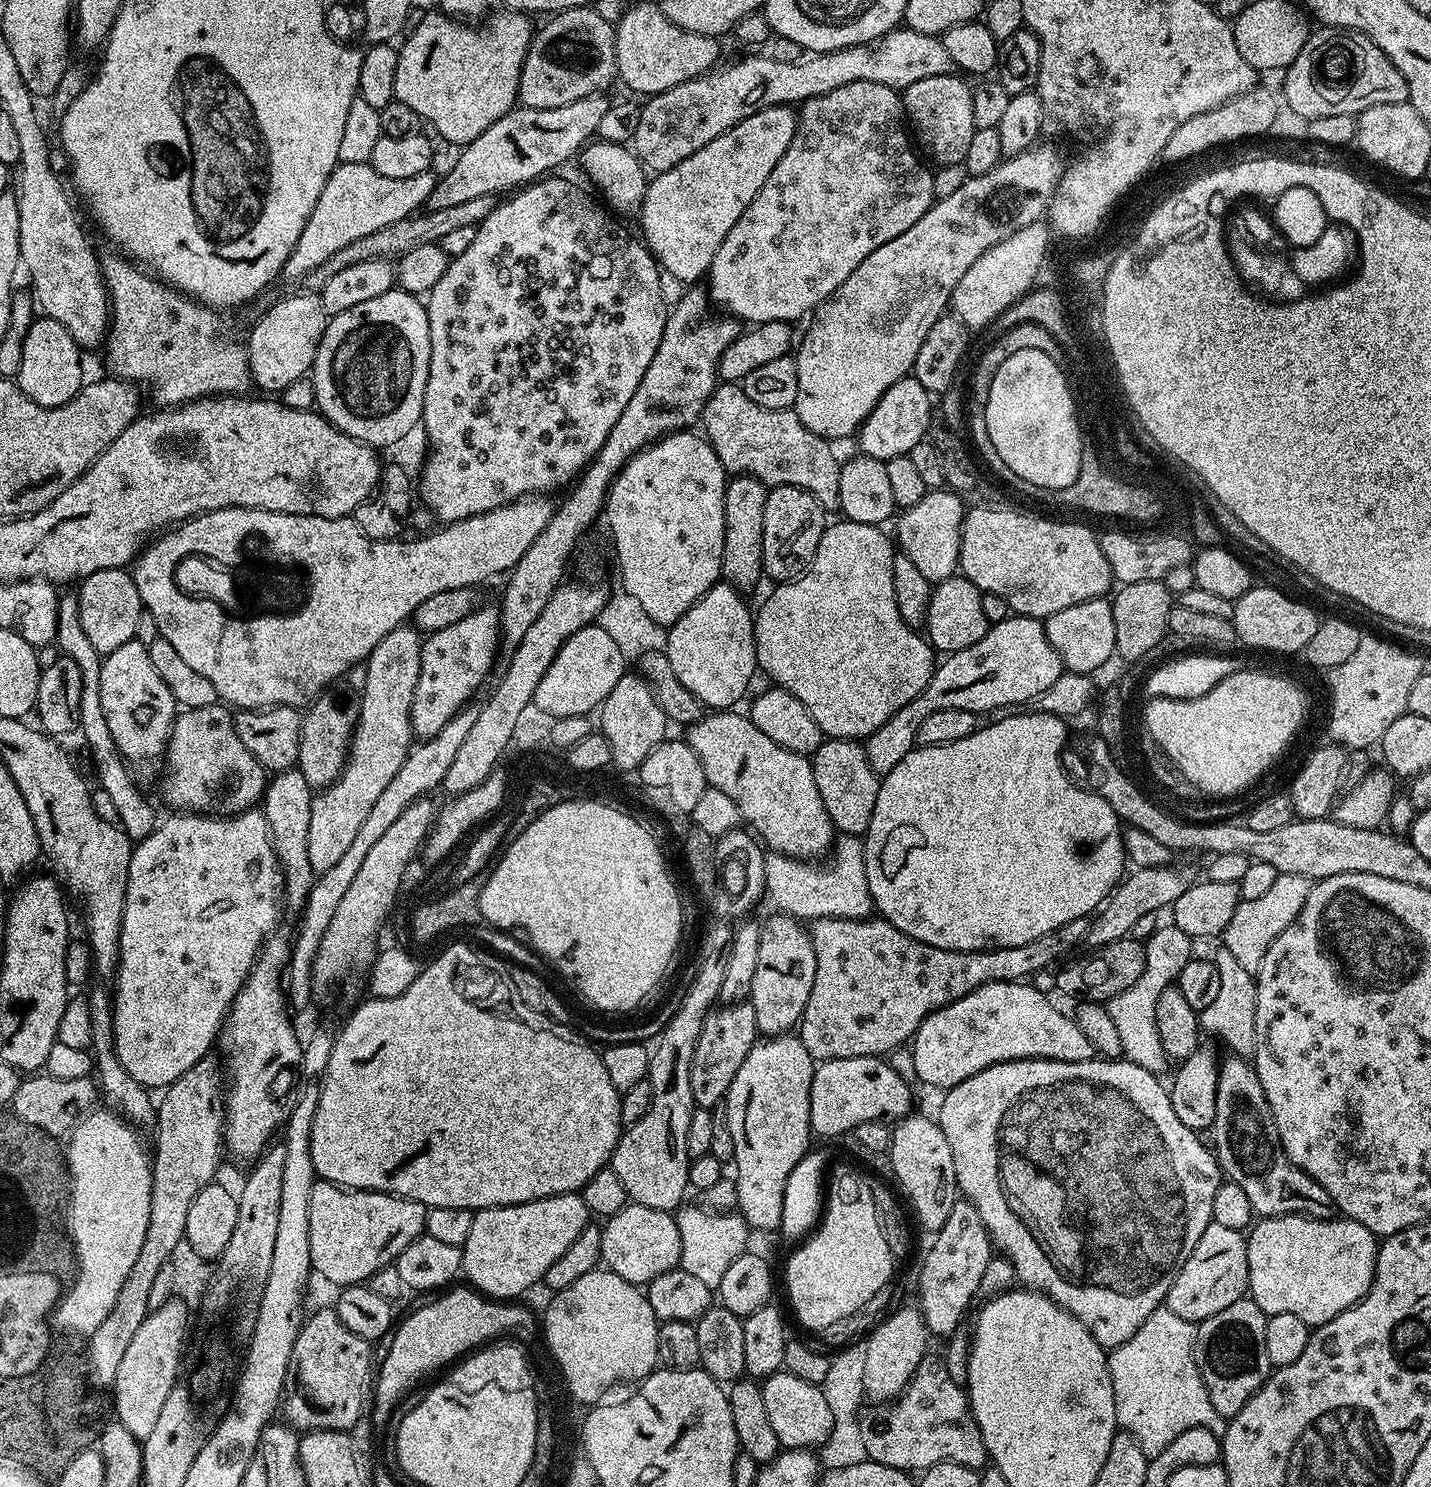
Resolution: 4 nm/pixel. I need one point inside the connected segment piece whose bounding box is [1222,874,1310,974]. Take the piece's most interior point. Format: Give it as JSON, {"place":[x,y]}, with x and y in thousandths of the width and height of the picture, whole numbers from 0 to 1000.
{"place":[878,621]}

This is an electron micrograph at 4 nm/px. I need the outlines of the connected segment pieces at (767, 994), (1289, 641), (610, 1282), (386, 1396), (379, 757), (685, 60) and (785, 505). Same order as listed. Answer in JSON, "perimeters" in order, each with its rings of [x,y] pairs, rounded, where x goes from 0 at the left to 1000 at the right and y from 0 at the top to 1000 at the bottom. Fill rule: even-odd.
{"perimeters":[[[[542,615],[531,621],[530,650],[527,652],[524,670],[528,693],[534,698],[553,695],[558,689],[570,654],[570,642],[565,625],[555,616]]],[[[876,394],[863,403],[860,418],[864,422],[864,430],[872,436],[881,436],[883,438],[911,439],[913,432],[918,429],[923,415],[914,406],[894,398],[892,395]]],[[[417,854],[407,857],[404,862],[400,862],[396,865],[396,868],[388,870],[384,880],[379,883],[379,892],[383,894],[379,898],[379,903],[389,907],[389,920],[394,925],[398,937],[411,944],[410,946],[416,945],[424,933],[428,933],[435,928],[447,929],[459,919],[461,890],[457,881],[454,881],[452,871],[445,864],[432,859],[432,857],[428,855]]],[[[327,865],[318,866],[302,873],[305,874],[289,880],[280,890],[279,888],[276,891],[273,911],[270,911],[266,923],[263,925],[262,941],[260,944],[261,958],[266,959],[270,957],[271,952],[276,948],[277,944],[296,925],[299,925],[307,920],[312,921],[317,916],[326,913],[331,908],[354,899],[352,898],[354,896],[361,896],[366,901],[370,900],[373,897],[375,898],[375,886],[372,880],[367,879],[365,876],[350,876]]],[[[280,421],[273,424],[256,445],[256,461],[251,469],[252,483],[243,502],[243,512],[238,522],[230,530],[222,532],[218,537],[215,571],[219,587],[231,585],[239,577],[239,574],[247,566],[256,547],[264,539],[267,531],[273,529],[273,523],[278,521],[281,512],[289,502],[287,475],[289,472],[289,461],[292,461],[292,451],[295,448],[294,426],[290,422]]],[[[461,2],[442,3],[437,5],[435,12],[429,17],[430,20],[430,48],[433,56],[436,56],[442,62],[448,62],[448,65],[459,65],[461,62],[468,61],[477,55],[486,54],[501,45],[504,28],[499,24],[491,24],[471,17],[465,9],[463,9]]],[[[544,327],[537,330],[535,344],[532,348],[532,373],[534,385],[539,391],[550,391],[562,387],[567,380],[572,364],[577,354],[577,343],[563,330],[558,327]]]]}

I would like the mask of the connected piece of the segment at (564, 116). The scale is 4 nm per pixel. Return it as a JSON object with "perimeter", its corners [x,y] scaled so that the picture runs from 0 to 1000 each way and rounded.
{"perimeter":[[[422,63],[410,65],[386,73],[358,73],[348,79],[345,85],[337,87],[334,93],[321,100],[321,106],[317,109],[316,114],[311,118],[308,118],[303,128],[300,128],[298,142],[312,141],[314,139],[321,139],[331,133],[354,130],[389,114],[416,91],[426,69],[423,65]]]}

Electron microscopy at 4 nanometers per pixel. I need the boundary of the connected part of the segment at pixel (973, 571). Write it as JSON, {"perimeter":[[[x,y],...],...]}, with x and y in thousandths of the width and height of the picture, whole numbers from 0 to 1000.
{"perimeter":[[[706,340],[697,343],[677,341],[674,344],[670,384],[681,391],[686,399],[700,399],[705,410],[711,414],[732,416],[739,410],[745,410],[745,408],[774,401],[778,395],[776,378],[773,378],[773,373],[770,373],[765,357],[763,358],[758,352],[743,352],[730,347],[718,347],[716,344],[709,344]]]}

